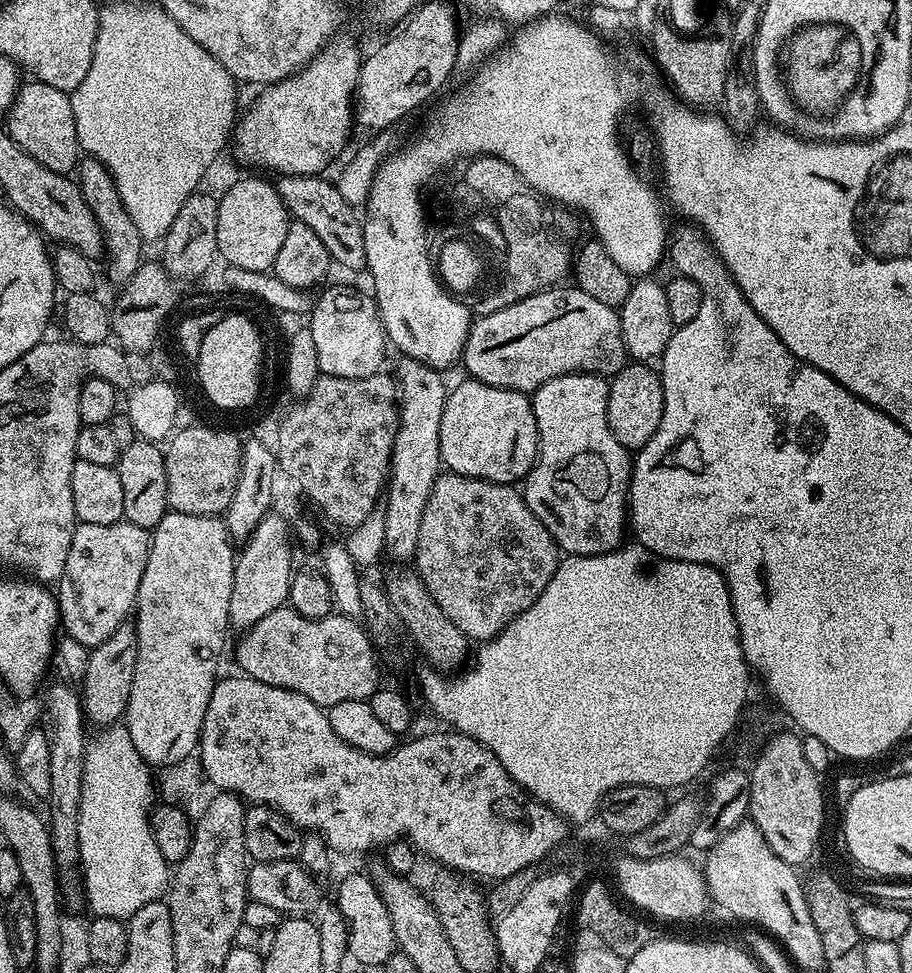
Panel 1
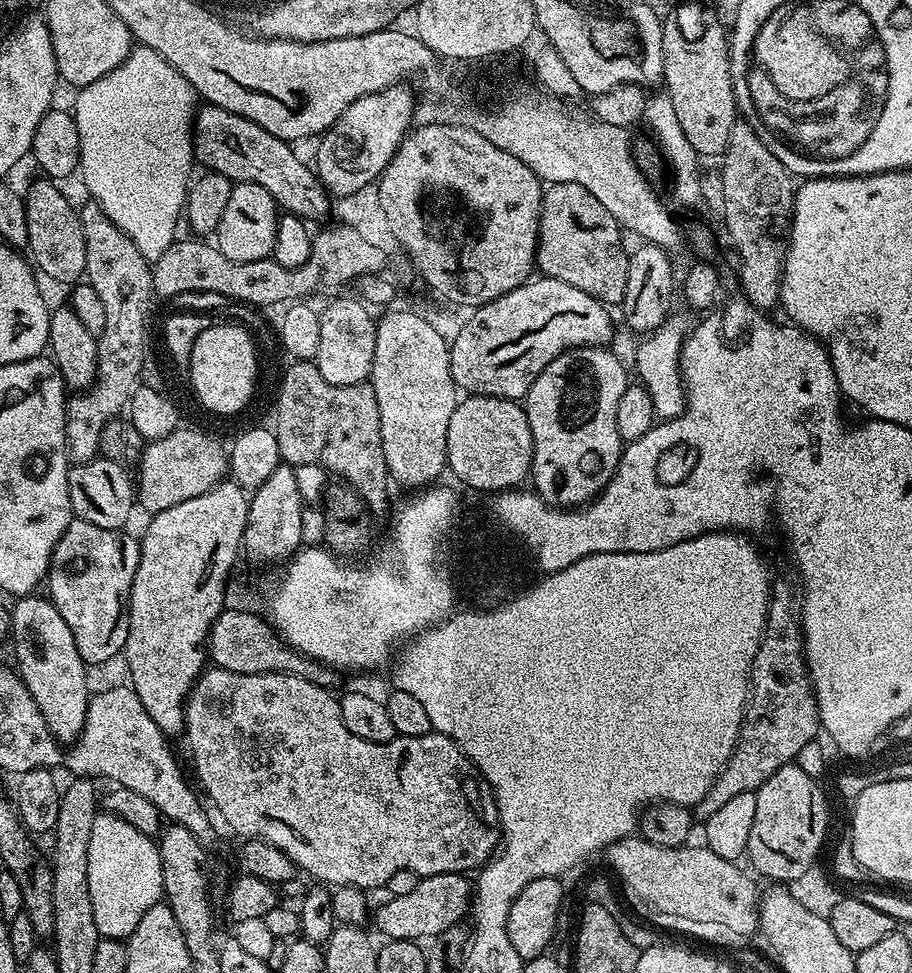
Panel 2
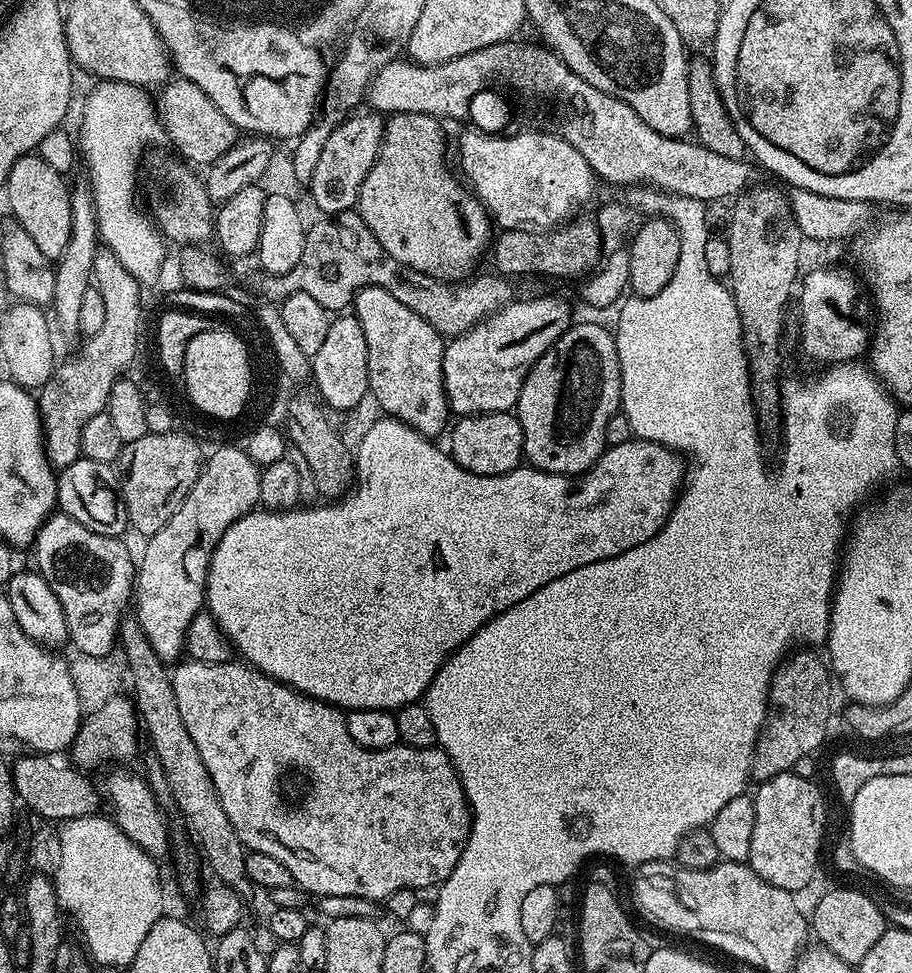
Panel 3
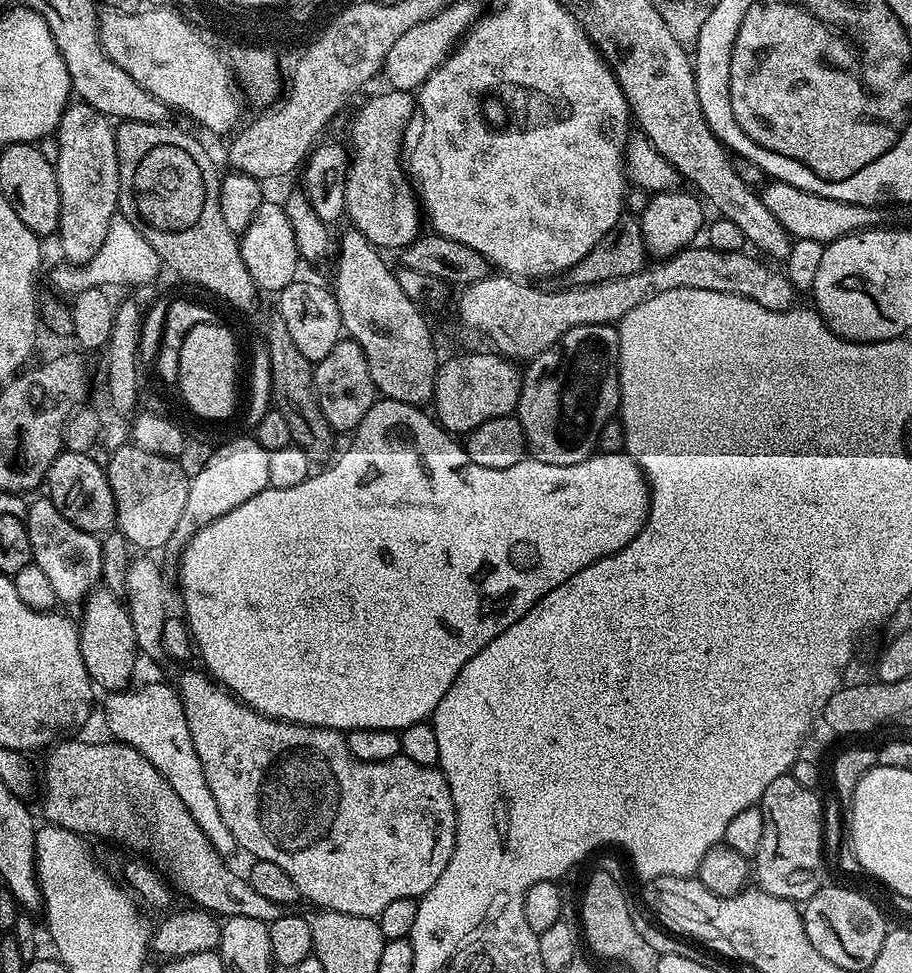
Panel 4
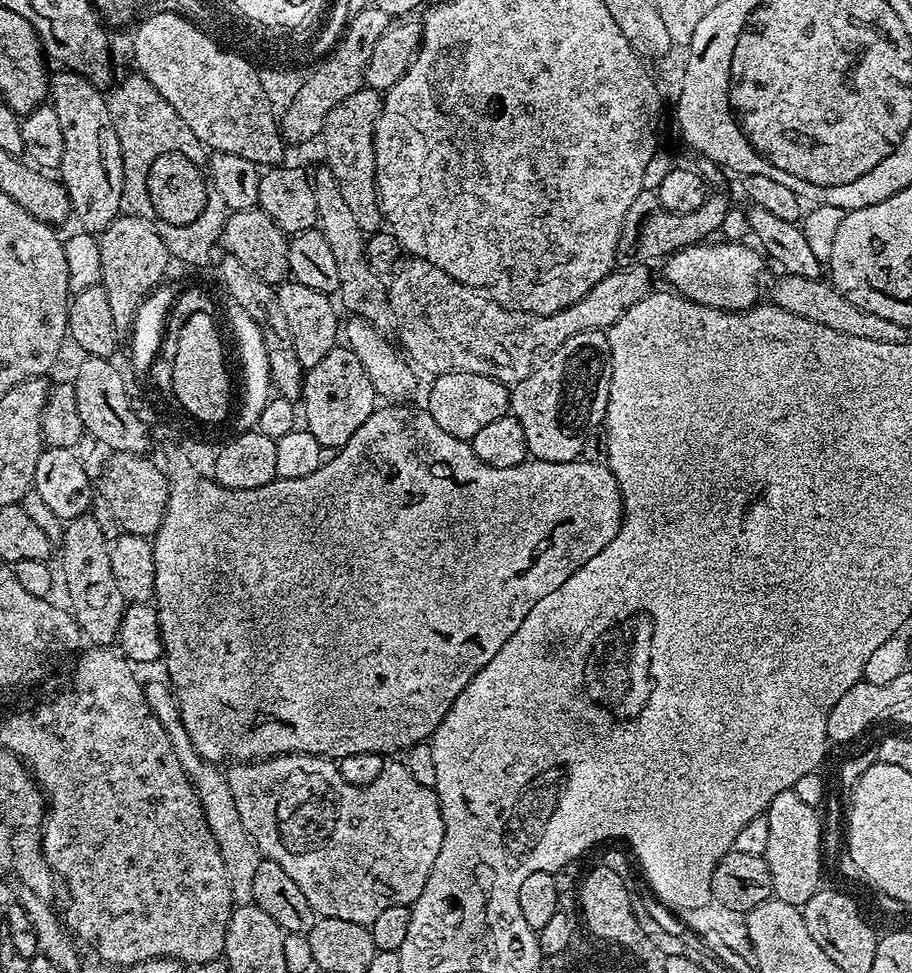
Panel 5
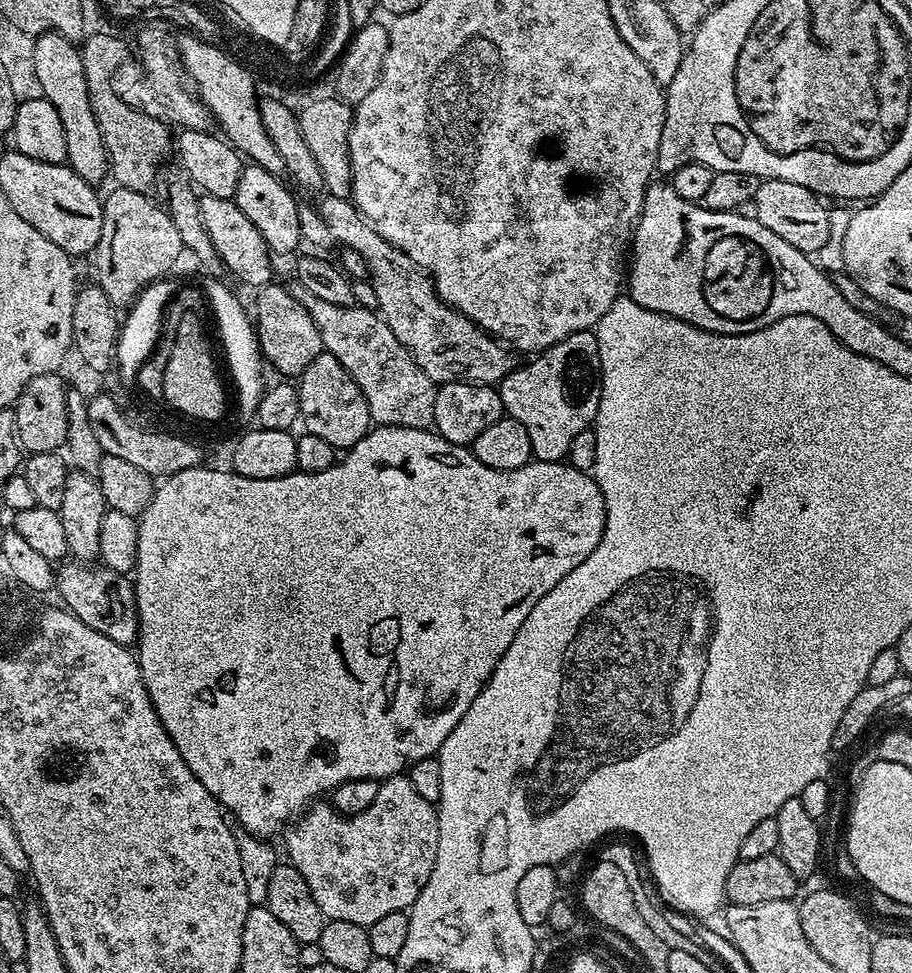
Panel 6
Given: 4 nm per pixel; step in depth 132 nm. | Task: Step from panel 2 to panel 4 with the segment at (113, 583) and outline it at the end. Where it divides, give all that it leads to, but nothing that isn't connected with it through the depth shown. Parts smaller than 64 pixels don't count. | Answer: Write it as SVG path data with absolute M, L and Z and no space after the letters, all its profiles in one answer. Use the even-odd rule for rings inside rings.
M47 498L33 499L29 503L26 523L32 547L32 563L44 571L46 579L54 586L57 601L61 605L83 605L89 592L101 583L100 540L93 533L74 526Z

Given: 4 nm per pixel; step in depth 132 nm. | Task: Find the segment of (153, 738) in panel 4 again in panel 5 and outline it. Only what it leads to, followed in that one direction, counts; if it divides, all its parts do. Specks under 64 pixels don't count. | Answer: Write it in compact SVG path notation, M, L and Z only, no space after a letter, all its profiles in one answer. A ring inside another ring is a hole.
M147 681L145 683L144 693L146 694L147 704L150 705L159 721L162 722L168 736L172 738L172 745L176 755L178 755L178 760L182 763L187 776L191 778L192 783L197 788L199 800L202 802L206 814L207 825L210 826L211 833L214 834L215 841L218 842L222 862L226 865L227 880L230 882L233 905L235 907L248 905L253 900L254 875L260 865L261 854L254 846L249 834L246 833L244 825L242 825L238 806L236 806L234 796L230 791L227 775L222 770L220 772L217 769L219 767L213 761L203 759L194 750L193 743L190 742L190 736L186 732L184 724L182 724L181 712L177 706L175 693L165 681L162 682Z

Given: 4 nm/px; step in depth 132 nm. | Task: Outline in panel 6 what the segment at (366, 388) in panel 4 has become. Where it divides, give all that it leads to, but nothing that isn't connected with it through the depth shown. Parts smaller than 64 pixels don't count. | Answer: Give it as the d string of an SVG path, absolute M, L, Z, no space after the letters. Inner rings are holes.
M323 351L306 366L306 370L298 378L300 390L300 420L304 432L318 434L330 446L337 450L347 450L355 446L373 427L372 415L366 406L366 398L362 390L358 390L358 382L334 358L334 354Z

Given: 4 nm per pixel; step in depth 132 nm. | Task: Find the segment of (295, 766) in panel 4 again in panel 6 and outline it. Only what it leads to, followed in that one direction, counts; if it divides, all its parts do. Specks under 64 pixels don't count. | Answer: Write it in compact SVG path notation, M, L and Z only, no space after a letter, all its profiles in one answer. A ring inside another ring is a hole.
M407 775L390 776L381 783L374 802L370 802L362 814L343 816L331 803L313 803L287 829L287 859L298 870L298 874L306 878L306 886L310 886L314 902L318 902L328 920L367 926L378 922L378 918L385 914L411 909L418 894L422 894L422 886L430 882L430 870L434 870L434 858L438 858L437 811L437 805L426 802L426 798L414 790Z

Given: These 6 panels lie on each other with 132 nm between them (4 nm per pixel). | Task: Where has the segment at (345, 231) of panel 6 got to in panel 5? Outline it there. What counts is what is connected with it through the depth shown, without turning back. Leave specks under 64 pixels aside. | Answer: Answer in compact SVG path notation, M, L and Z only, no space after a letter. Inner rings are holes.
M415 258L407 262L409 264L401 263L395 269L391 277L392 285L389 283L386 288L386 304L390 316L392 312L396 319L396 332L400 335L399 347L409 361L421 373L432 372L433 377L465 372L494 378L509 386L522 382L522 378L530 378L530 374L534 374L534 370L538 370L538 366L542 366L542 362L546 362L546 358L550 358L550 354L554 354L554 350L558 350L566 338L611 328L614 322L618 322L618 318L622 318L622 314L626 314L626 310L630 310L630 306L634 306L634 302L642 302L642 298L654 291L652 276L647 272L647 267L624 266L613 270L602 282L598 282L598 286L594 286L594 290L590 290L590 294L586 294L586 298L580 298L574 306L568 306L566 310L558 310L549 316L539 316L533 312L520 312L517 308L504 308L498 301L489 300L480 289L450 278L446 270L438 270L438 266L430 262Z

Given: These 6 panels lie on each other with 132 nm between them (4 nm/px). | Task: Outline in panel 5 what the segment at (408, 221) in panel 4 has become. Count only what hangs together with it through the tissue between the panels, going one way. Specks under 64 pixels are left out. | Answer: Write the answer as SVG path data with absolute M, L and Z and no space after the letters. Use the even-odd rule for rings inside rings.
M370 87L358 89L350 98L342 98L330 114L326 114L326 122L322 133L324 140L324 156L326 167L334 174L334 182L338 182L338 190L342 190L342 198L348 203L354 219L365 234L381 231L380 200L376 196L376 159L372 145L372 129L384 101L381 93Z

